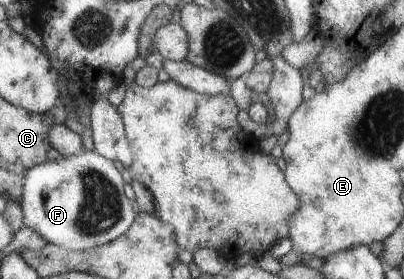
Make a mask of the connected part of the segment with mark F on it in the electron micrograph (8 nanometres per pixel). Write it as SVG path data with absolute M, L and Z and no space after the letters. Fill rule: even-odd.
M83 151L79 155L59 160L45 161L27 170L23 184L20 206L24 213L24 226L39 232L47 242L57 244L65 250L85 252L88 249L108 244L123 235L135 221L133 201L127 198L123 187L127 176L119 172L115 163L97 152Z

